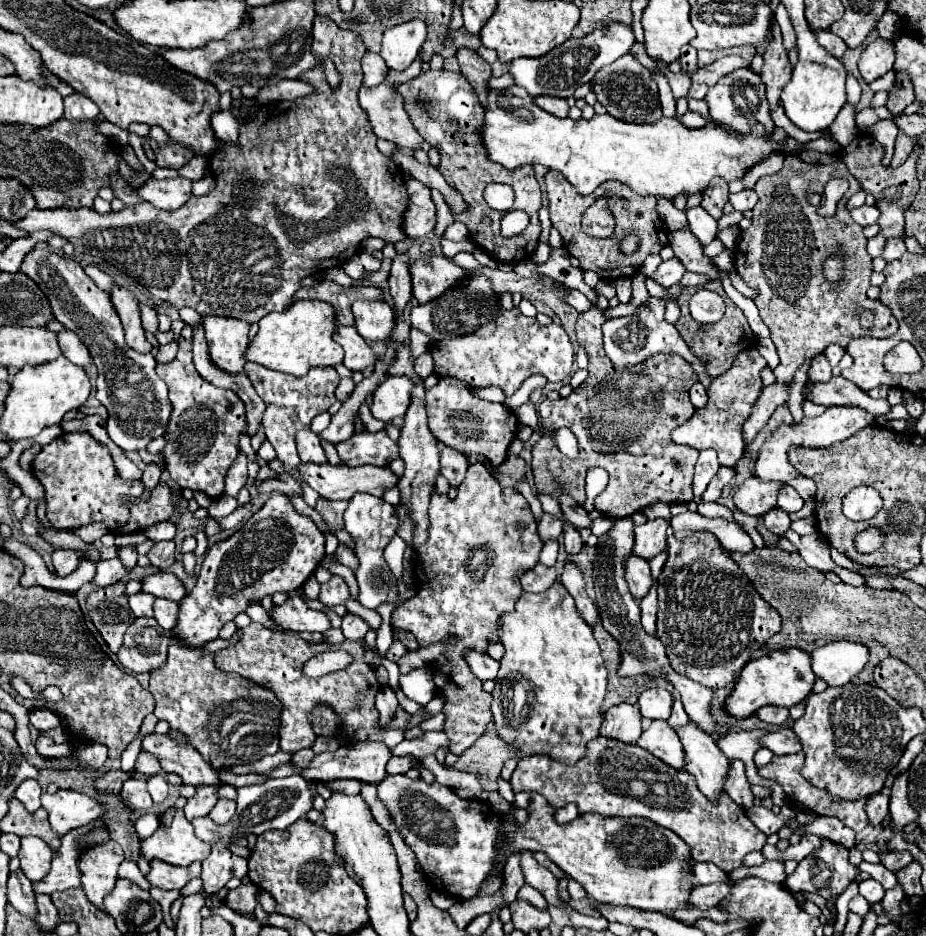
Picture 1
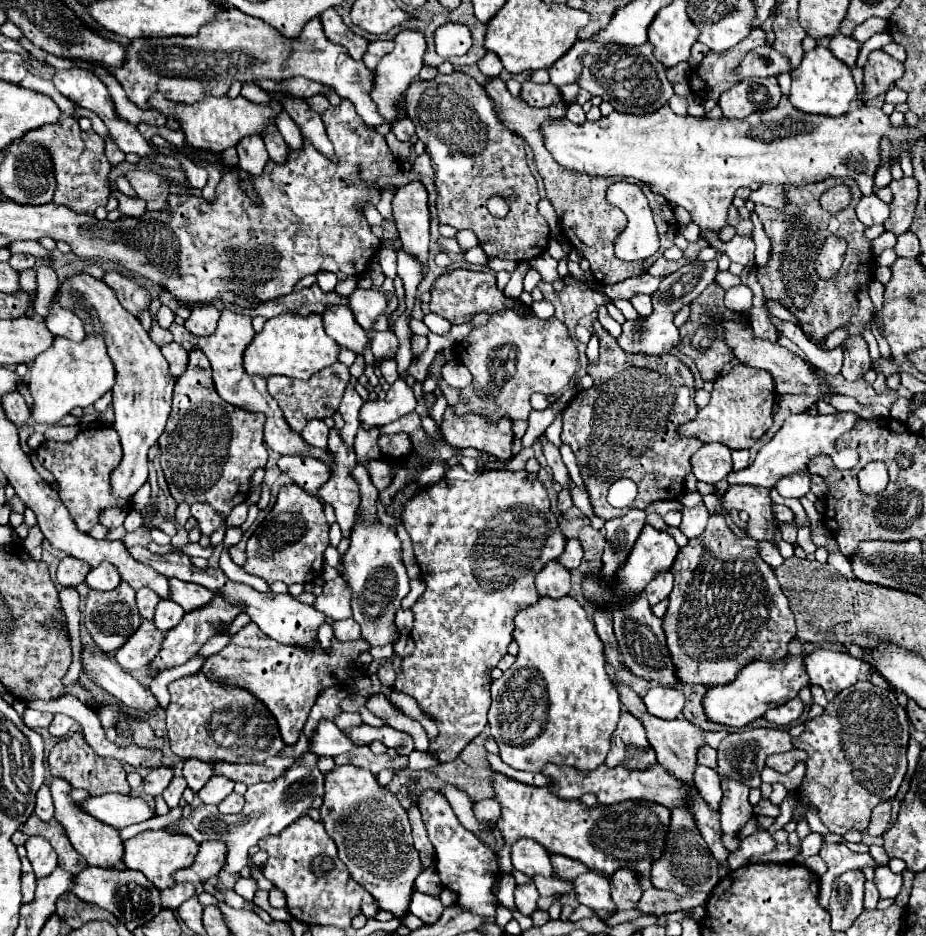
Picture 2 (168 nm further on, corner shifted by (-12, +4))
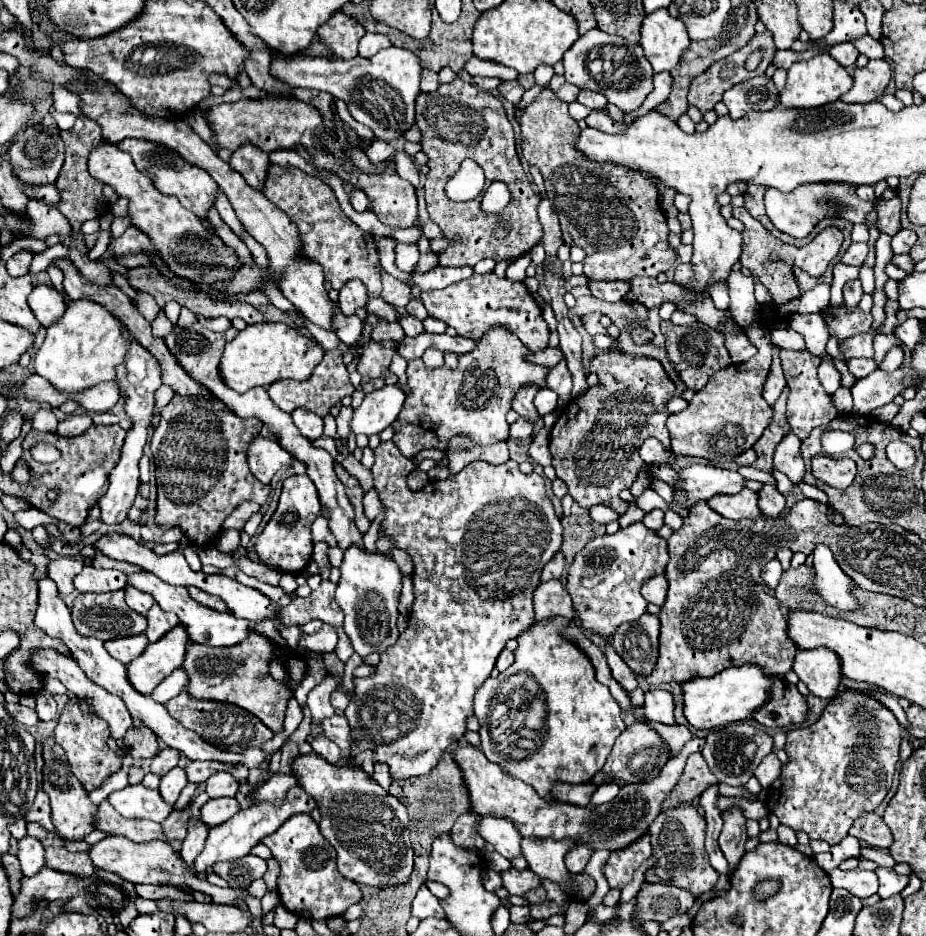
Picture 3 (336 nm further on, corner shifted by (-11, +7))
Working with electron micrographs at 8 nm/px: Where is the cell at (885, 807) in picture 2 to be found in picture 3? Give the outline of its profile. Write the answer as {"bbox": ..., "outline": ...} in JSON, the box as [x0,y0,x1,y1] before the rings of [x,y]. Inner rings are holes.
{"bbox":[848,812,892,848],"outline":[[[868,812],[866,816],[860,816],[852,824],[848,834],[852,834],[858,840],[866,842],[868,846],[876,846],[876,848],[888,848],[892,844],[890,828],[886,828],[884,820],[878,814],[874,814],[874,812]]]}

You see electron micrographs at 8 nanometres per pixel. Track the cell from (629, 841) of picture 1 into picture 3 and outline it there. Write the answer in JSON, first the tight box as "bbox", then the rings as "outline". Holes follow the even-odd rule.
{"bbox":[454,738,704,852],"outline":[[[702,738],[690,740],[690,744],[686,744],[686,748],[682,750],[682,756],[668,760],[668,764],[662,768],[662,772],[656,778],[644,784],[624,784],[620,786],[618,796],[610,804],[602,804],[594,808],[566,804],[566,802],[548,802],[546,798],[540,798],[534,792],[534,788],[504,772],[500,764],[490,762],[478,748],[470,744],[460,746],[454,752],[454,758],[458,760],[462,772],[466,774],[466,786],[470,788],[470,800],[472,800],[470,808],[474,812],[482,816],[506,818],[526,838],[552,838],[558,842],[558,840],[570,840],[578,834],[580,838],[576,844],[586,844],[594,850],[606,848],[614,852],[614,850],[624,850],[626,846],[634,844],[648,832],[650,824],[656,820],[656,816],[662,810],[662,802],[672,792],[674,784],[678,784],[688,756],[692,752],[702,750],[702,744],[704,744]]]}

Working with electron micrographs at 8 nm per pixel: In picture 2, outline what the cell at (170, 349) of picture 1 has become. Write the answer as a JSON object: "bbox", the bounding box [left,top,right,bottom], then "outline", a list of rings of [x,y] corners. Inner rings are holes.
{"bbox":[161,343,187,379],"outline":[[[169,343],[161,351],[163,351],[165,359],[171,365],[171,375],[177,379],[185,371],[185,367],[187,367],[187,351],[179,343]]]}

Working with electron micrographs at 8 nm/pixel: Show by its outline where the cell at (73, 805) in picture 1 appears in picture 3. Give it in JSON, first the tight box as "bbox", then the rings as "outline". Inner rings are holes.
{"bbox":[108,784,172,822],"outline":[[[144,784],[126,786],[118,792],[108,796],[108,802],[120,812],[124,818],[138,818],[138,820],[152,820],[162,822],[172,806],[168,806],[158,790],[150,790]]]}

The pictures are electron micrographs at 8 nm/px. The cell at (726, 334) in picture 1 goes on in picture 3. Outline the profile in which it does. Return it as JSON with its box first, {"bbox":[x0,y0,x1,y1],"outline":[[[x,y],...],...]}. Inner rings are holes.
{"bbox":[662,320,732,390],"outline":[[[664,320],[662,334],[666,338],[668,358],[674,362],[676,372],[682,376],[682,380],[688,388],[700,390],[712,378],[714,372],[732,364],[732,360],[724,348],[724,336],[712,328],[706,328],[704,324],[696,322],[690,326],[674,326],[670,320]]]}

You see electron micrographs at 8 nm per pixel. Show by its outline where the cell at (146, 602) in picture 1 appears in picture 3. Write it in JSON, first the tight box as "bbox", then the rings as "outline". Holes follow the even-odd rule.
{"bbox":[126,586,154,616],"outline":[[[126,586],[126,604],[128,604],[132,610],[140,612],[142,616],[146,616],[146,612],[148,612],[148,610],[152,608],[152,604],[154,604],[154,598],[152,598],[150,594],[146,594],[146,592],[136,590],[134,586]]]}

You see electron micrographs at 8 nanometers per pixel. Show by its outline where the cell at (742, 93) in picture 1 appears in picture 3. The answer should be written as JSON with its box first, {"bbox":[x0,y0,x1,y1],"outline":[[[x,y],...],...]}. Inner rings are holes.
{"bbox":[724,76,776,118],"outline":[[[756,76],[724,92],[724,104],[732,118],[742,118],[752,110],[774,108],[776,86],[768,76]]]}

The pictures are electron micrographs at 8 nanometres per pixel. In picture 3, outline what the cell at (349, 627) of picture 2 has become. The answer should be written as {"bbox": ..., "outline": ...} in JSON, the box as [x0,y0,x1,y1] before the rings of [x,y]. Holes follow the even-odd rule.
{"bbox":[302,624,338,652],"outline":[[[324,624],[316,634],[302,634],[302,648],[312,652],[334,652],[338,642],[338,632],[332,624]]]}

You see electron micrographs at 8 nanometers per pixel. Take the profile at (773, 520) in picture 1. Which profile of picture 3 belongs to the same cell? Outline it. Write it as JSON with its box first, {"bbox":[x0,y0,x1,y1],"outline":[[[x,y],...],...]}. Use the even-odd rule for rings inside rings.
{"bbox":[760,486,786,518],"outline":[[[764,486],[760,492],[760,508],[768,518],[778,518],[784,514],[784,506],[786,506],[786,498],[774,488],[774,486]]]}

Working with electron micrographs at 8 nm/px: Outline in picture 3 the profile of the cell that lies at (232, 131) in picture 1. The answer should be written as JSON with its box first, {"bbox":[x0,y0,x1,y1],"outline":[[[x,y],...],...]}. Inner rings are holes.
{"bbox":[230,142,268,190],"outline":[[[244,142],[234,154],[232,154],[232,160],[230,160],[232,168],[238,170],[246,182],[256,188],[256,190],[262,190],[262,184],[264,184],[264,178],[266,178],[266,168],[268,168],[268,156],[258,148],[254,146],[252,142]]]}

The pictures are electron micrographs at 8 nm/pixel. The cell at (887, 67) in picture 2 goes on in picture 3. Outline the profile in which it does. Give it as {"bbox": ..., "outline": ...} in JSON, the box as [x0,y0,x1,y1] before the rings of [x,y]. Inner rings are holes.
{"bbox":[840,58,892,102],"outline":[[[886,58],[870,60],[864,68],[856,68],[854,74],[854,86],[850,92],[846,92],[840,100],[842,102],[872,102],[880,98],[892,78],[892,66]]]}

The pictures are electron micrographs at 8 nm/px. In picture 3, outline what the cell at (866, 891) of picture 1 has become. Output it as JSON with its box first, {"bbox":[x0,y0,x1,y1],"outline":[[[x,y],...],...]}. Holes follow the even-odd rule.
{"bbox":[876,868,908,898],"outline":[[[876,868],[876,874],[880,880],[880,888],[878,888],[880,898],[890,898],[894,894],[900,894],[908,884],[908,876],[900,876],[890,868]]]}

